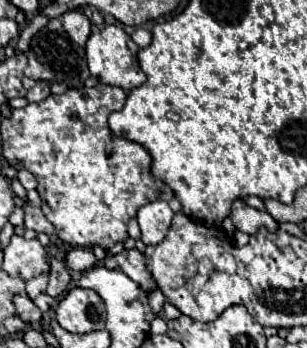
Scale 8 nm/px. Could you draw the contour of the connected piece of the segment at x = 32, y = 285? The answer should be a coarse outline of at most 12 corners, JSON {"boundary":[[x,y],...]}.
{"boundary":[[46,274],[26,282],[26,296],[30,300],[46,288]]}

